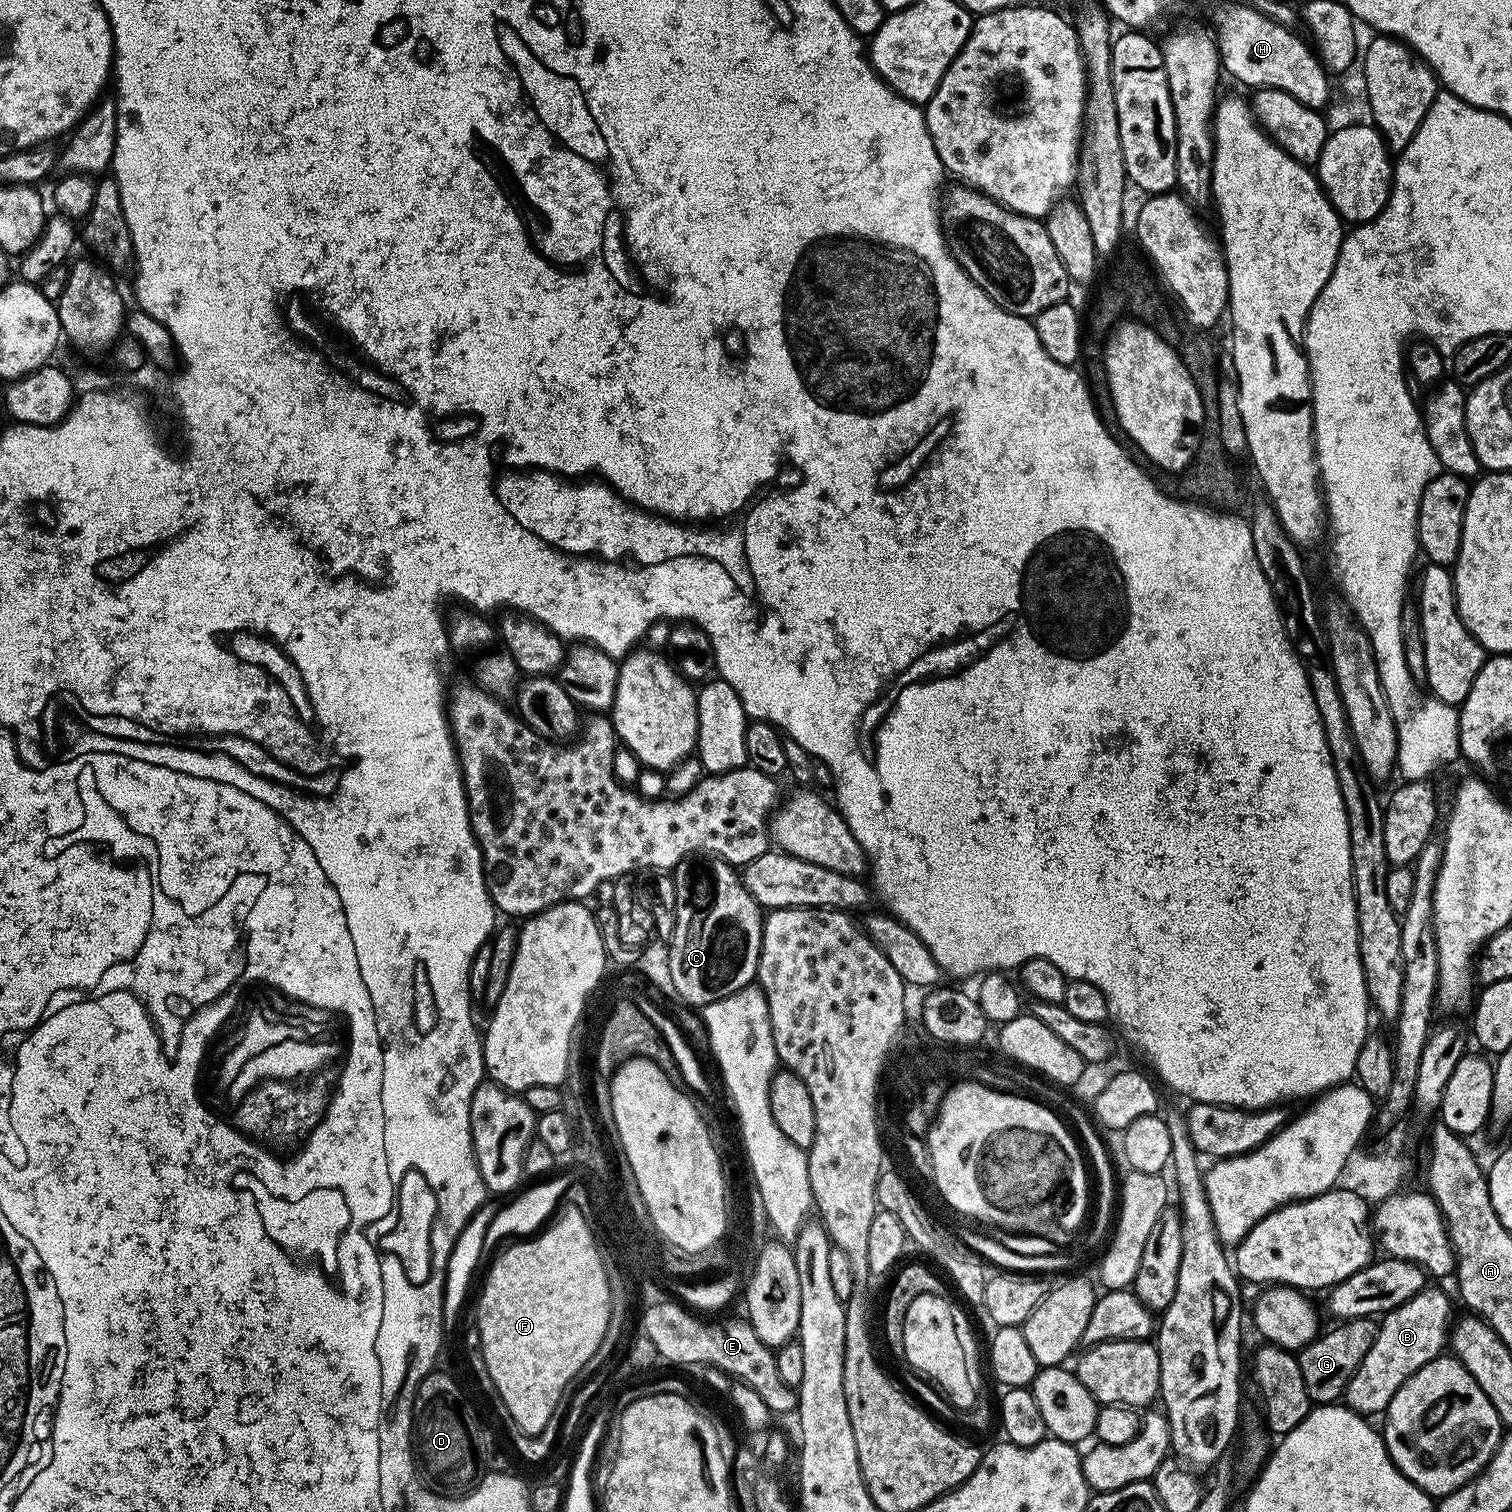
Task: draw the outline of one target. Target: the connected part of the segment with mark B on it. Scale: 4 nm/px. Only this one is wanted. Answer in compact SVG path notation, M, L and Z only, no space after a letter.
M1425 1286L1421 1292L1414 1294L1414 1298L1392 1312L1385 1312L1376 1330L1376 1340L1370 1350L1366 1350L1362 1366L1358 1366L1354 1378L1350 1378L1346 1386L1343 1403L1365 1418L1372 1418L1375 1412L1387 1413L1388 1404L1399 1388L1415 1372L1422 1370L1422 1366L1426 1366L1445 1351L1450 1340L1451 1316L1451 1298L1442 1289L1432 1286Z

